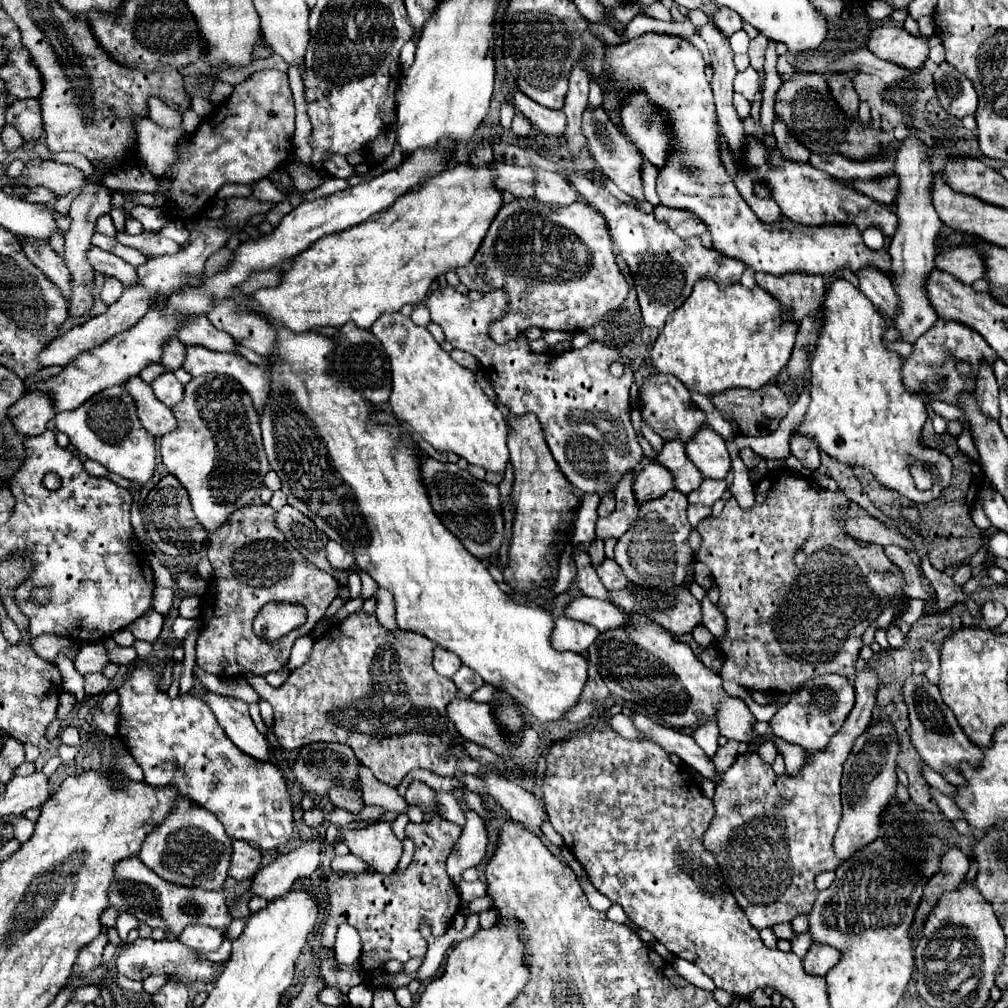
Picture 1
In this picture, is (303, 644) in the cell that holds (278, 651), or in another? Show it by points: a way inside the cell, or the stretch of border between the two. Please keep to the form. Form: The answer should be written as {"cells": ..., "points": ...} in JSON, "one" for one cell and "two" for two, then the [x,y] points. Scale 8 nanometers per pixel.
{"cells":"two","points":[[287,669],[294,643],[300,638]]}

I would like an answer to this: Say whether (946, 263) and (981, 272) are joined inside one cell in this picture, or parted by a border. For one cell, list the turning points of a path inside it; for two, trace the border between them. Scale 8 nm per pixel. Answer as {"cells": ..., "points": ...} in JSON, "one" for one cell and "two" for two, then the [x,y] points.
{"cells":"one","points":[[963,270]]}

